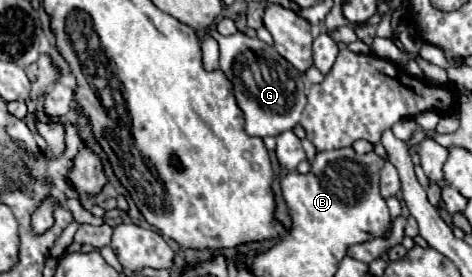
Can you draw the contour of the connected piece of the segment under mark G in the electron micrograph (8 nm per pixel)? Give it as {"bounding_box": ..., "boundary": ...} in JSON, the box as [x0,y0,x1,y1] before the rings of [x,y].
{"bounding_box":[213,32,305,136],"boundary":[[[213,32],[213,38],[219,42],[221,58],[219,58],[219,70],[229,78],[233,84],[233,94],[243,110],[245,116],[245,132],[249,136],[277,136],[285,130],[291,130],[297,126],[301,112],[305,108],[305,84],[303,74],[289,64],[277,50],[259,38],[249,38],[243,32],[221,36],[219,32]]]}

